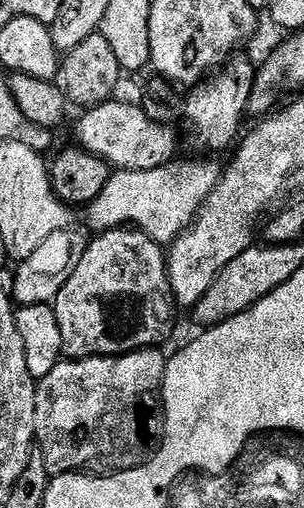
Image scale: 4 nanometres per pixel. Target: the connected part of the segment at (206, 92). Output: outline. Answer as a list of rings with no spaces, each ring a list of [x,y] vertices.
[[[241,54],[226,59],[220,70],[210,74],[186,94],[189,96],[185,99],[185,123],[189,126],[191,150],[228,152],[238,142],[242,134],[241,122],[247,119],[253,83],[258,73],[255,63],[253,67],[252,61]]]

